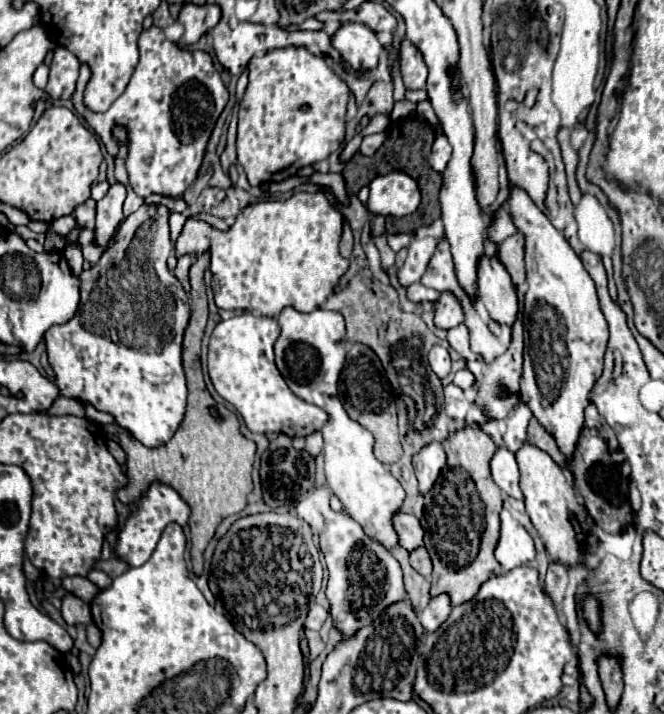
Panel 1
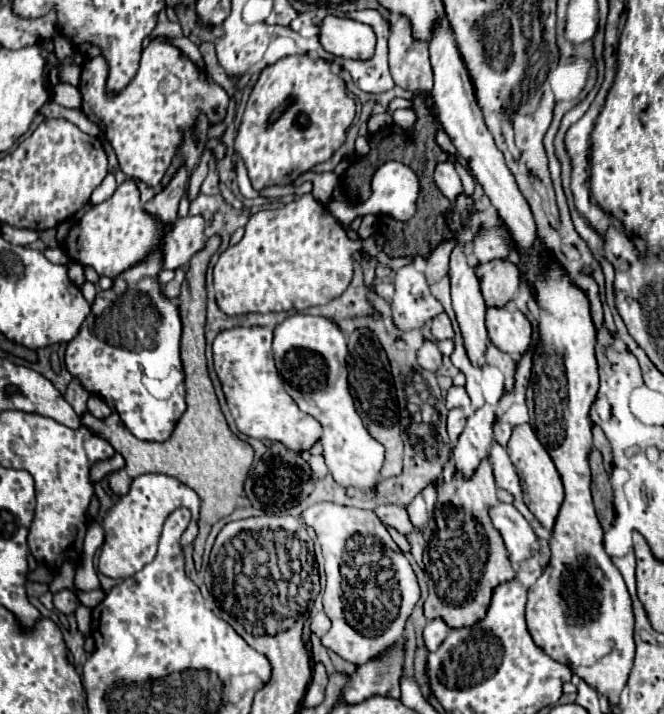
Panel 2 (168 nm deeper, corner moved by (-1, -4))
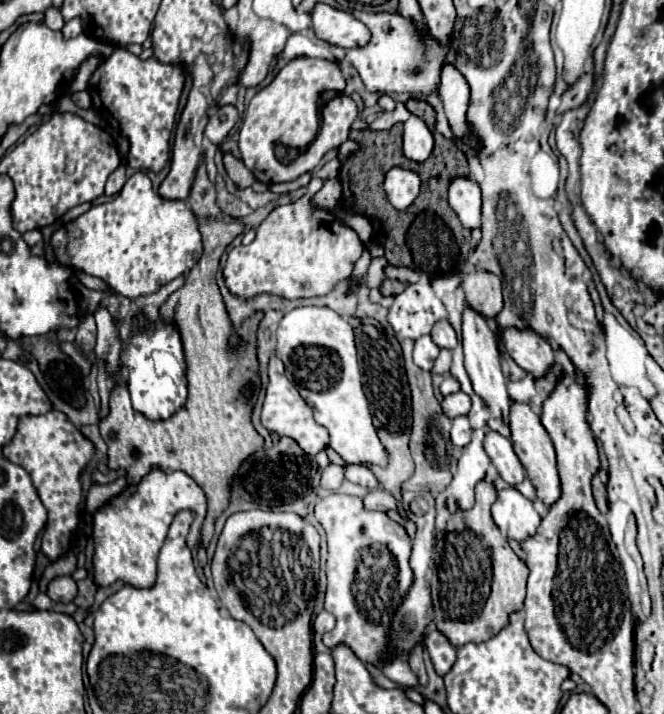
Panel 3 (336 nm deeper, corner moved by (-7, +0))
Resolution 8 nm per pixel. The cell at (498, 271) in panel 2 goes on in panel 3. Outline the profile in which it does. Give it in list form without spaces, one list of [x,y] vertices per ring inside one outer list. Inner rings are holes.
[[[472,272],[462,278],[462,288],[466,304],[482,314],[484,318],[494,318],[502,308],[502,282],[490,272]]]

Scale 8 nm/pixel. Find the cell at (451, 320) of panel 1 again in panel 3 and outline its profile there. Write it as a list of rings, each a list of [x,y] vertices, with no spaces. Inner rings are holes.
[[[440,320],[434,324],[432,328],[432,340],[438,348],[448,348],[448,350],[454,350],[456,344],[458,344],[458,338],[456,338],[456,332],[454,328],[450,326],[448,320]]]

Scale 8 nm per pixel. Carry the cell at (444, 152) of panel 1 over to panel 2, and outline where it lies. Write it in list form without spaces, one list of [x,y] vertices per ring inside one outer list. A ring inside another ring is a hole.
[[[450,160],[446,162],[440,162],[434,170],[434,182],[436,186],[442,190],[442,194],[448,198],[448,200],[454,200],[454,196],[458,196],[464,188],[462,188],[462,182],[454,170],[454,164]]]

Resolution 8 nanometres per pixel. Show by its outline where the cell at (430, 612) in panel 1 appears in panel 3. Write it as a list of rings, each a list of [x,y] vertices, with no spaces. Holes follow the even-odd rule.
[[[430,630],[424,644],[432,658],[436,674],[446,676],[450,672],[452,664],[456,662],[456,648],[452,644],[448,644],[448,638],[438,630]]]

